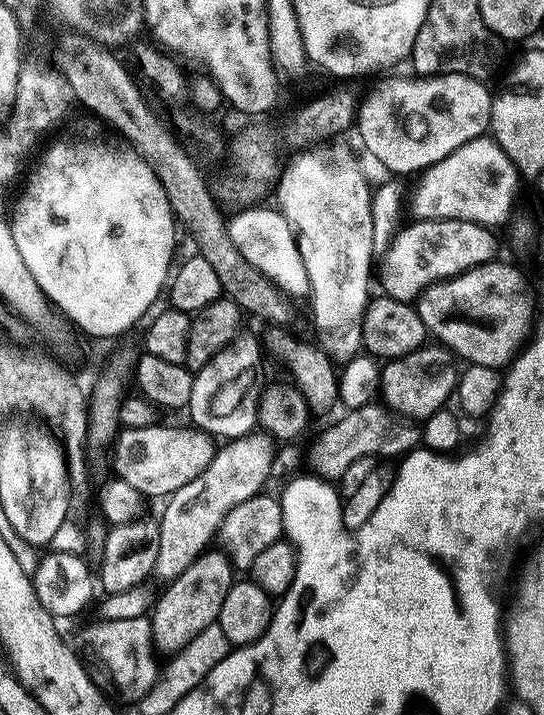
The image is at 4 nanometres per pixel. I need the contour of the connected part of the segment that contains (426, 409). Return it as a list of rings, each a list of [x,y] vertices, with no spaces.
[[[425,346],[406,354],[397,360],[387,361],[379,369],[379,395],[383,403],[401,416],[423,422],[435,412],[441,411],[448,399],[453,399],[457,391],[458,360],[453,353],[443,347]]]

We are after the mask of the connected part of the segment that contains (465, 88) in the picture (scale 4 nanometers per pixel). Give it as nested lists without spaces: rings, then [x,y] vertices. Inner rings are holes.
[[[453,72],[411,79],[384,80],[358,104],[360,136],[372,140],[368,148],[374,155],[388,156],[384,164],[388,174],[419,173],[466,142],[481,139],[492,122],[494,96],[485,81]],[[379,124],[380,132],[376,132]]]

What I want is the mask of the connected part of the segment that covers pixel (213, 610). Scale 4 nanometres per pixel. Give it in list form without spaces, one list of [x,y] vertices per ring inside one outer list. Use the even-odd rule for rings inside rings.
[[[205,550],[193,564],[186,566],[182,574],[178,574],[167,585],[168,588],[156,600],[156,609],[150,612],[152,621],[152,640],[161,653],[175,654],[194,638],[194,634],[202,634],[206,626],[217,623],[220,619],[222,602],[226,602],[226,594],[234,583],[232,576],[233,561],[223,551]]]

